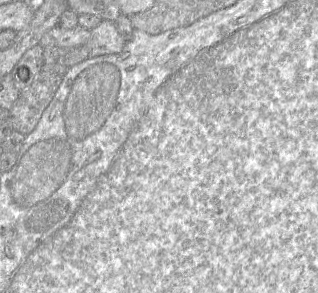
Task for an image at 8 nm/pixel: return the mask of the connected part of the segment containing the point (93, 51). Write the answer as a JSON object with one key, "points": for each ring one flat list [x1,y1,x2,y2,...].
{"points":[[102,20,97,27,90,30,90,33,90,39,86,42,89,58,118,54,125,47,126,41,112,21]]}

